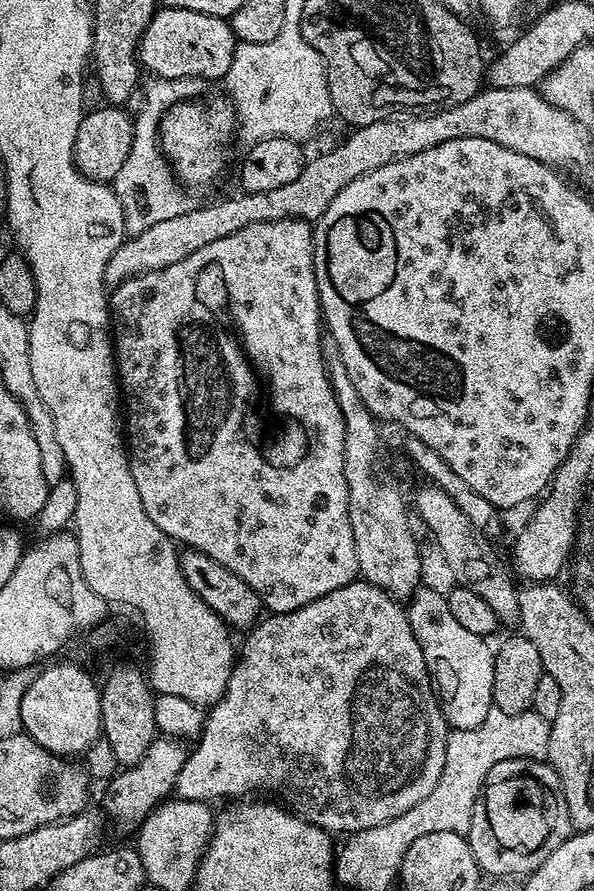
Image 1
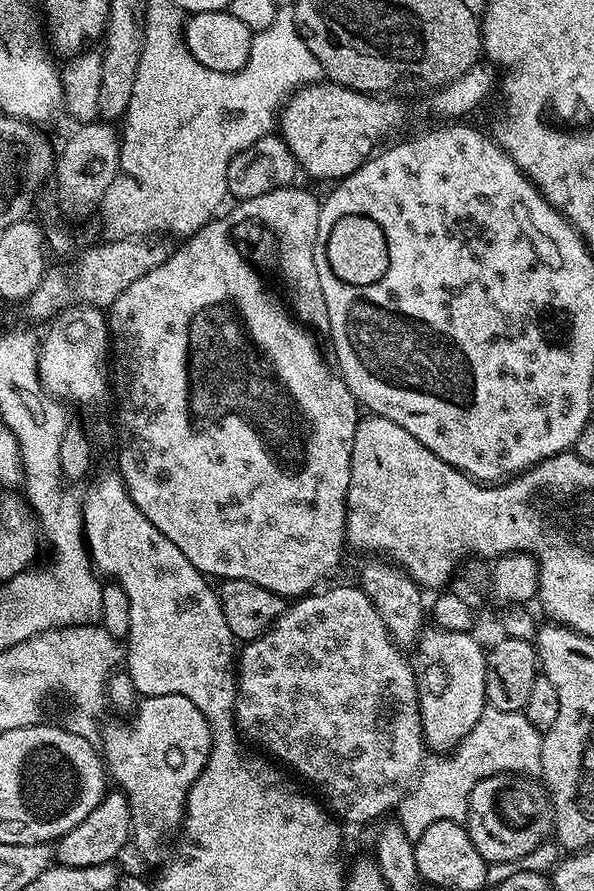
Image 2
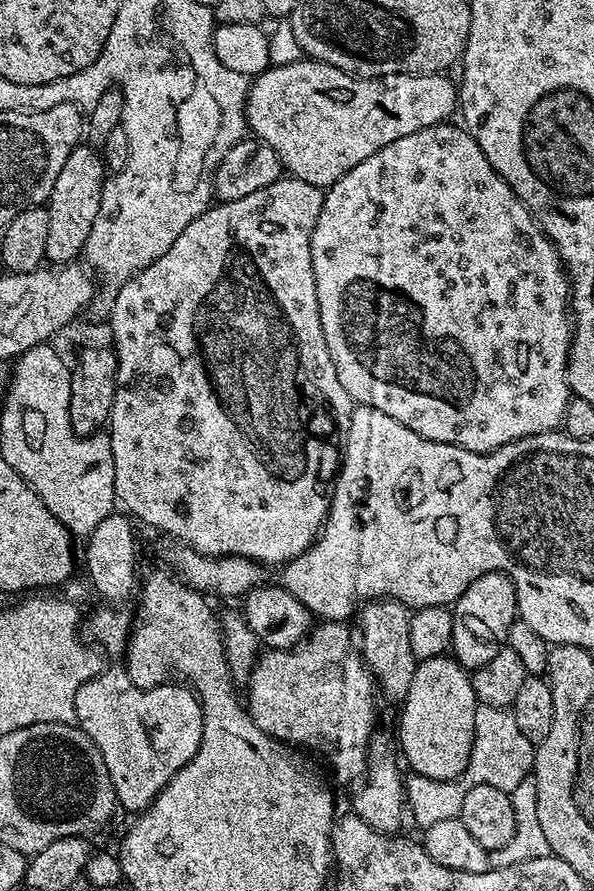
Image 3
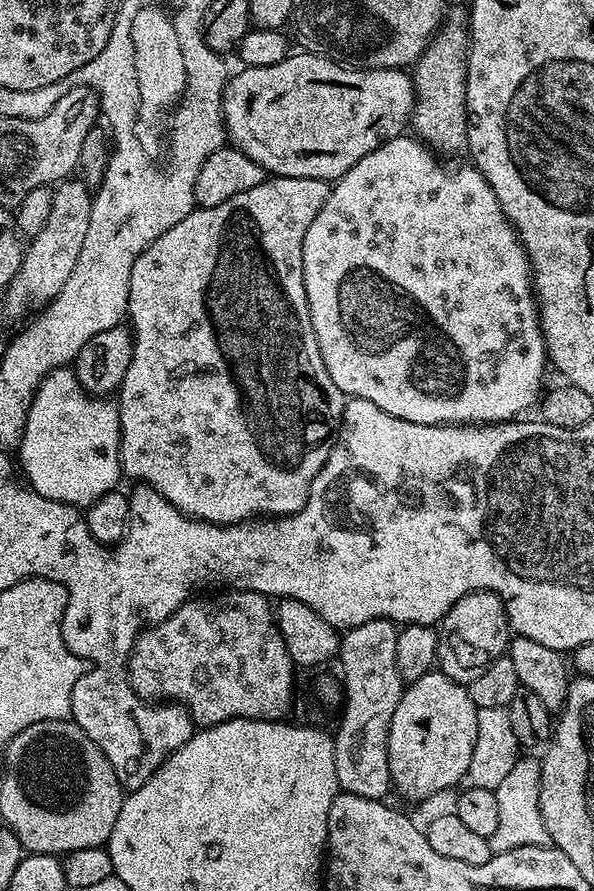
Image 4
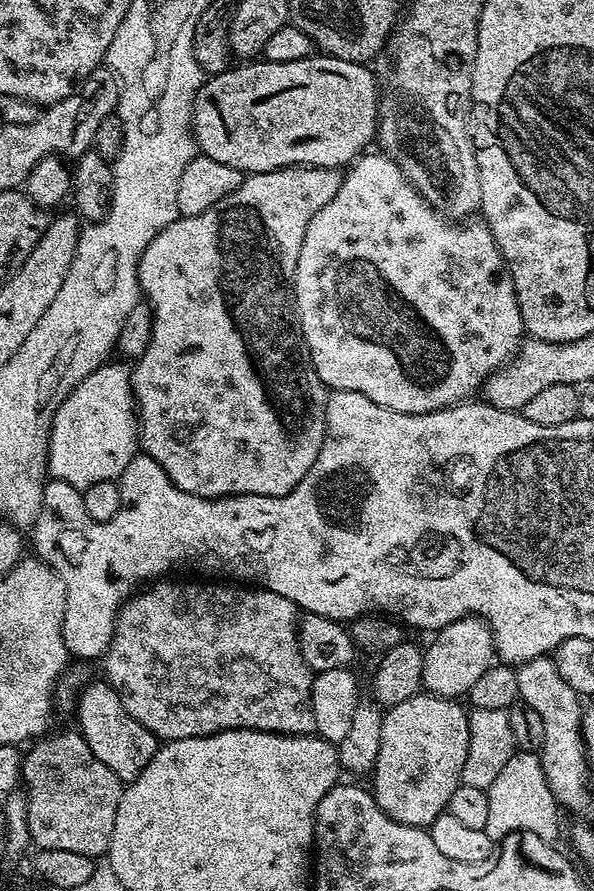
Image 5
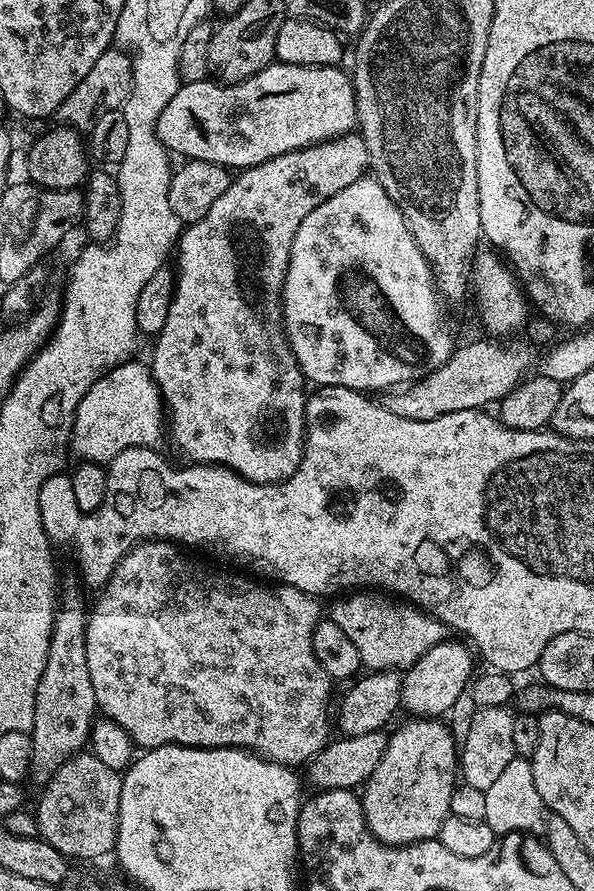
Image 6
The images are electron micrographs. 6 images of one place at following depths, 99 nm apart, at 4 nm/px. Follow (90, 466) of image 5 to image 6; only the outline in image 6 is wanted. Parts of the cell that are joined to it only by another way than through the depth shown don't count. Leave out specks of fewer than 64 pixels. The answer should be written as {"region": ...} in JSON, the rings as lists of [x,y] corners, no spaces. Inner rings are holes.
{"region":[[[133,358],[126,364],[119,364],[110,370],[82,398],[72,423],[71,451],[80,455],[79,459],[93,464],[107,465],[118,454],[128,448],[142,448],[159,445],[159,440],[166,436],[166,409],[160,395],[160,388],[152,376],[151,367],[147,363],[139,364],[139,359]]]}

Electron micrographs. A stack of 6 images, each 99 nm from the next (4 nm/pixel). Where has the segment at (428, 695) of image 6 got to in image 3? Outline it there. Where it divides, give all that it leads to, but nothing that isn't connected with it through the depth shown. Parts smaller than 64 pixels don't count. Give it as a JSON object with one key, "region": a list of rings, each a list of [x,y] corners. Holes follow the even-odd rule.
{"region":[[[505,572],[482,574],[482,578],[474,578],[470,586],[451,605],[454,618],[454,634],[452,635],[451,655],[463,668],[475,670],[486,666],[498,650],[508,643],[510,626],[517,623],[516,584]]]}

